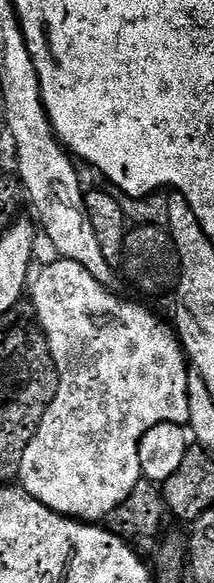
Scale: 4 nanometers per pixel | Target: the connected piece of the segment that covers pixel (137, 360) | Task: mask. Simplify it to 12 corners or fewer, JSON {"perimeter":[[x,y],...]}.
{"perimeter":[[63,259],[30,305],[60,382],[18,481],[100,523],[187,426],[169,322]]}

